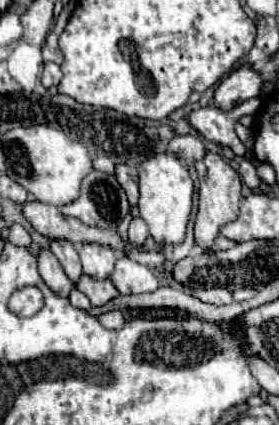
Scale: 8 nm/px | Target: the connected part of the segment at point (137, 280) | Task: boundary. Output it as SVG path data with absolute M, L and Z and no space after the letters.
M128 256L118 258L110 280L114 282L114 286L118 288L120 294L154 292L160 286L158 278L152 274L152 270L148 266L142 266Z

